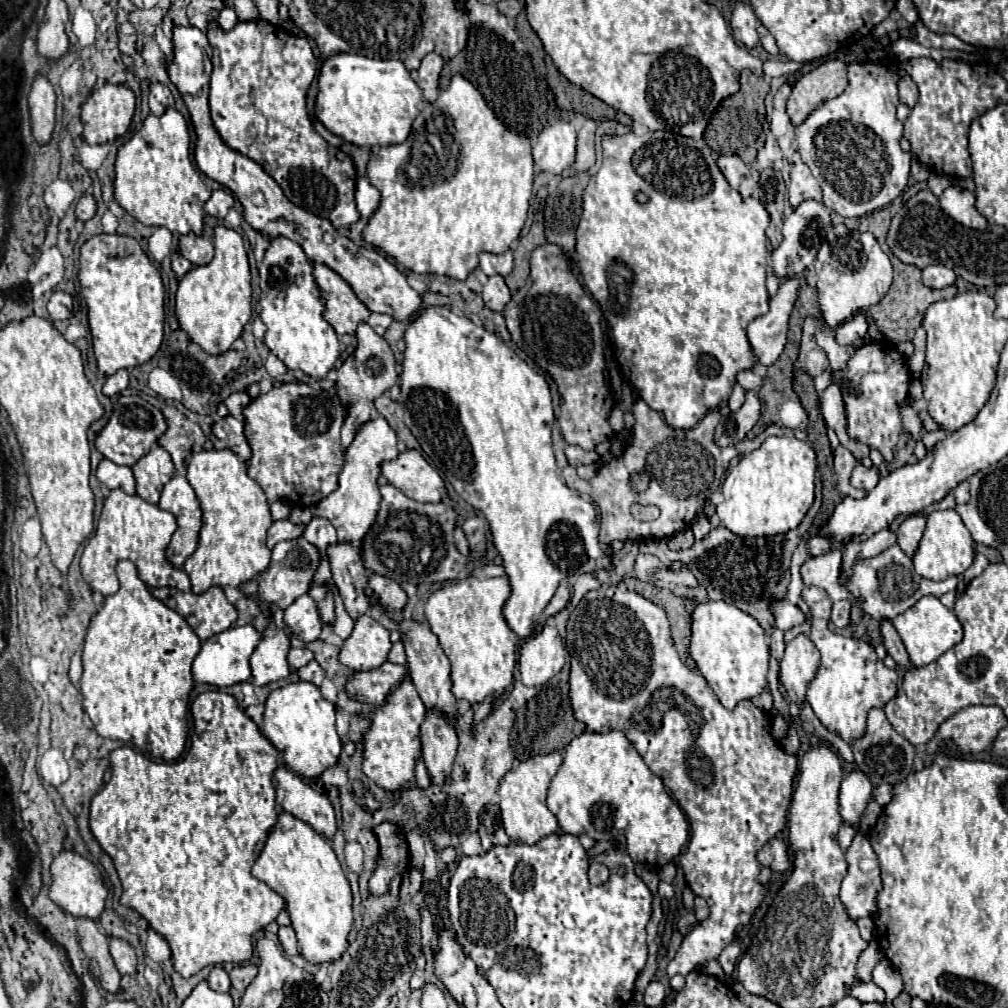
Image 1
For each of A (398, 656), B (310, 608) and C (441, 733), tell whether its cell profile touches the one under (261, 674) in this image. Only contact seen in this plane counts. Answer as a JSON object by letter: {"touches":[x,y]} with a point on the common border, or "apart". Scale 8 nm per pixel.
{"A":"apart","B":{"touches":[284,623]},"C":"apart"}

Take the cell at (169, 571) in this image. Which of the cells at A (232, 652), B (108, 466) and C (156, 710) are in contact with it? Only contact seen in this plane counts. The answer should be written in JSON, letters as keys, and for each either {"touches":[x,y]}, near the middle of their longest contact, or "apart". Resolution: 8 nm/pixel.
{"A":"apart","B":{"touches":[122,490]},"C":{"touches":[119,580]}}

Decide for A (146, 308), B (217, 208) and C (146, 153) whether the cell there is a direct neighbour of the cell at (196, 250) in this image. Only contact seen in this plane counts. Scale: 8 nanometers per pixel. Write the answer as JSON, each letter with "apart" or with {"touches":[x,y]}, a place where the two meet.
{"A":"apart","B":"apart","C":{"touches":[188,233]}}

